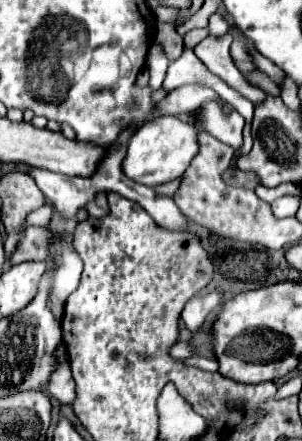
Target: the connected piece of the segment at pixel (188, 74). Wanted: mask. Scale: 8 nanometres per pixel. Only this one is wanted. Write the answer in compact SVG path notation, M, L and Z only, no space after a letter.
M183 47L181 57L177 61L169 63L167 77L165 77L162 86L165 91L171 91L171 89L185 85L185 83L199 83L199 85L211 87L215 93L219 93L219 97L223 101L231 103L235 107L235 111L245 117L246 122L252 121L253 103L249 99L245 99L243 95L239 95L239 91L235 91L233 87L223 83L217 75L213 75L203 65L203 61L193 53L193 47Z

